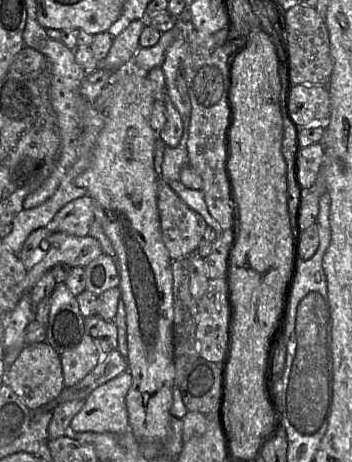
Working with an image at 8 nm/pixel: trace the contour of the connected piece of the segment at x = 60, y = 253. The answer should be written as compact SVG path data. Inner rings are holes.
M54 231L45 238L48 249L40 260L36 260L25 278L25 293L48 271L58 264L85 267L104 254L100 242L92 236L78 237L60 231Z

